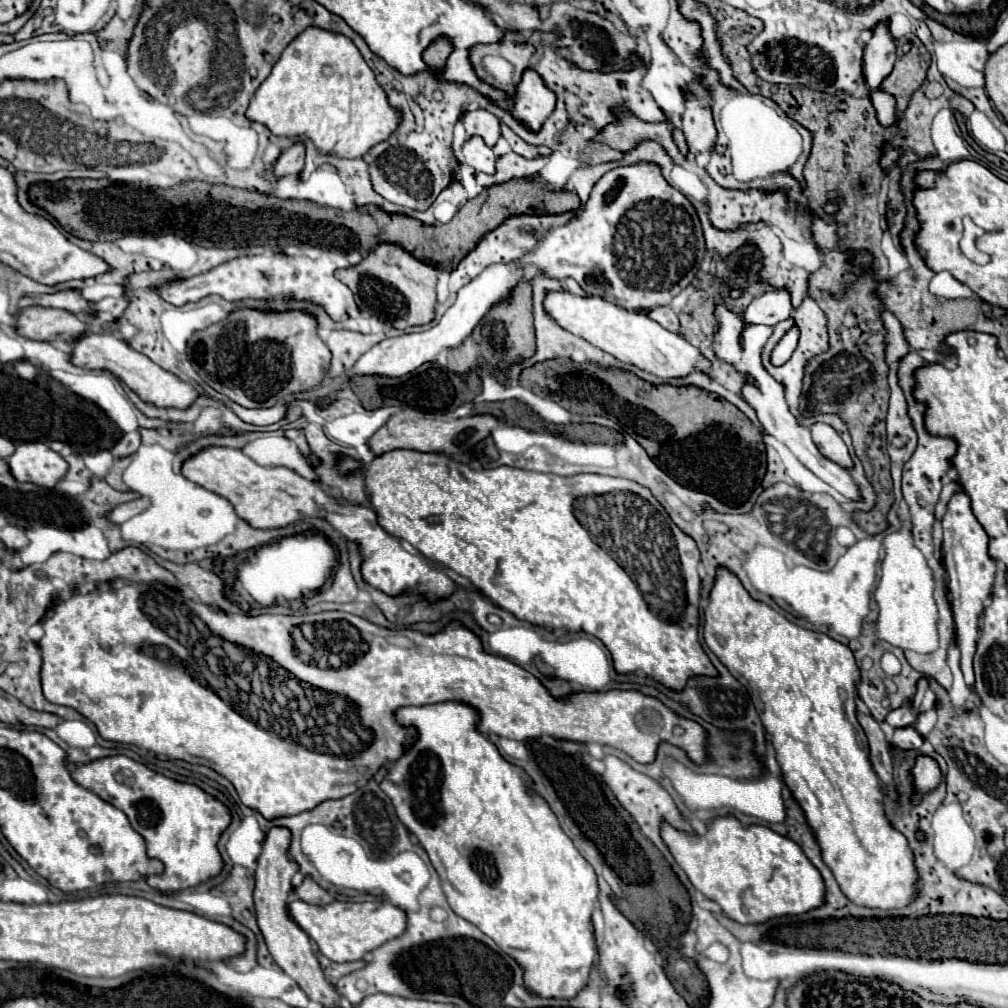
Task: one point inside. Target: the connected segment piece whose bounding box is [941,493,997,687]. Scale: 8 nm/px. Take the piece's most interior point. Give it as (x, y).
(970, 569)

